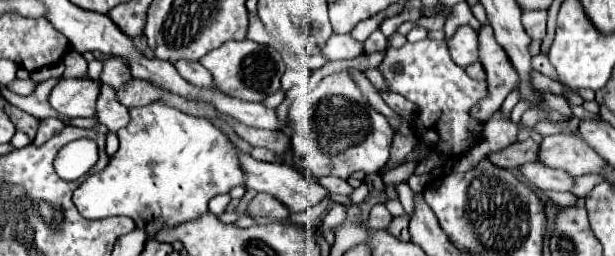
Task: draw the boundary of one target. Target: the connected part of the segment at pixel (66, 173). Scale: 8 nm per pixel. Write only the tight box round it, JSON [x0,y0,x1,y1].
[53,139,98,181]

